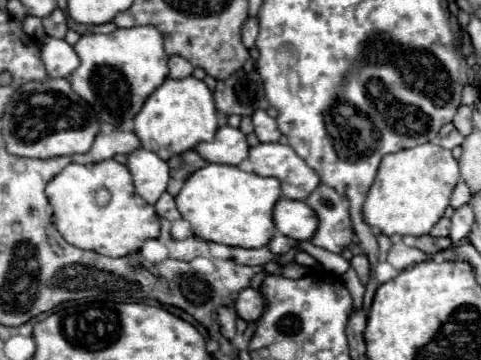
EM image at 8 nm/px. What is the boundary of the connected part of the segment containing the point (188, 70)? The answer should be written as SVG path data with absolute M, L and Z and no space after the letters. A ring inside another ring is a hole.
M173 55L169 57L169 77L171 79L183 79L183 77L189 77L193 73L193 65L179 57L179 55Z

